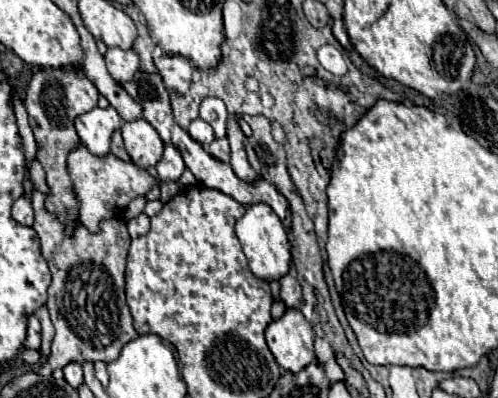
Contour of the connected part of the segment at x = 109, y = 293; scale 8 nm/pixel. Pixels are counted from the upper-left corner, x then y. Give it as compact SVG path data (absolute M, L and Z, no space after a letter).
M33 190L35 232L41 238L41 252L51 270L47 308L55 326L48 362L37 373L48 378L57 368L71 362L113 362L121 348L131 342L137 332L125 302L125 260L131 236L123 220L111 218L101 222L101 232L91 234L83 224L77 224L73 238L65 236L63 224L43 208L45 196Z

